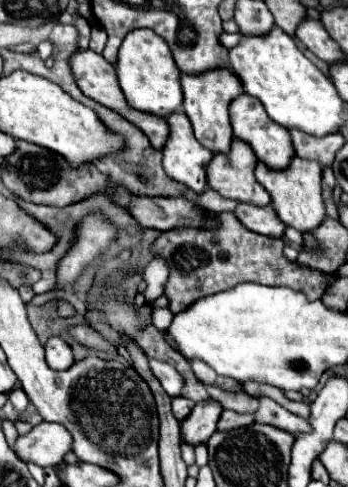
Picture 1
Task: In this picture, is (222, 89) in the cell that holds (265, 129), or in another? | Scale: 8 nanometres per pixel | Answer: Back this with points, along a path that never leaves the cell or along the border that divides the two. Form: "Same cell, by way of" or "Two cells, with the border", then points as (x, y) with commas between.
Two cells, with the border (234, 137), (229, 117), (229, 105), (231, 104), (231, 101), (235, 99), (235, 97), (239, 97), (239, 95), (242, 95), (244, 92)

